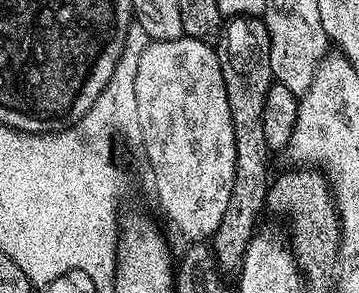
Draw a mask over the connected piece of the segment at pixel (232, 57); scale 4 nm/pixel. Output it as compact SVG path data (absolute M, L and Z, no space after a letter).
M241 16L229 18L222 27L223 48L219 51L222 68L222 80L226 84L226 100L230 104L230 120L234 124L234 184L230 188L230 200L226 203L226 212L222 212L222 220L210 239L212 255L216 258L216 266L221 272L239 271L242 260L246 256L246 248L253 234L258 229L256 221L260 213L265 213L268 201L268 157L270 151L266 144L266 136L262 132L262 112L266 108L266 96L273 84L272 69L270 68L270 36L260 16Z

